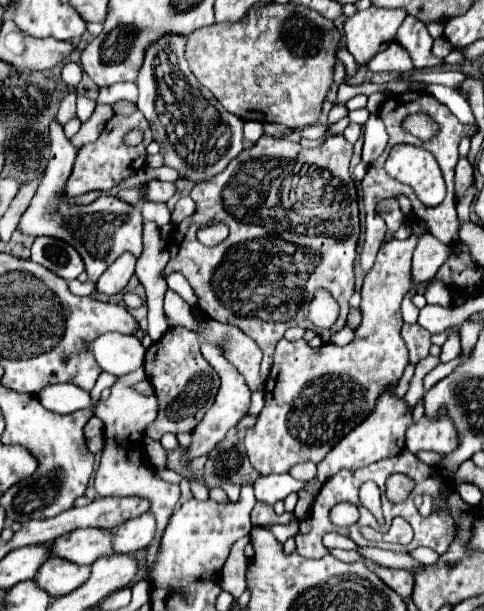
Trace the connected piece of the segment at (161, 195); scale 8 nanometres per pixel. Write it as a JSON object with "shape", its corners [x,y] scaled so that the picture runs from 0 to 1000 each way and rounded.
{"shape":[[[308,296],[308,309],[300,316],[304,329],[320,332],[345,332],[366,316],[362,300],[337,300],[337,296]]]}

